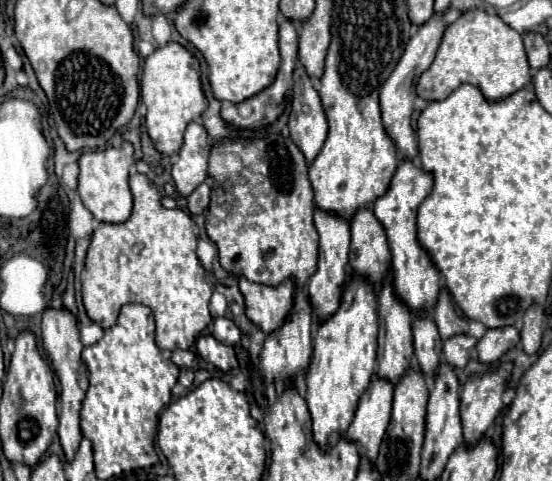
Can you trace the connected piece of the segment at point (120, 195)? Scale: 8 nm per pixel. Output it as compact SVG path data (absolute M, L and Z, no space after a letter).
M123 143L119 149L109 147L105 151L87 151L79 157L79 187L77 193L83 205L101 223L125 223L131 215L133 195L129 191L129 167L133 165L133 145Z

